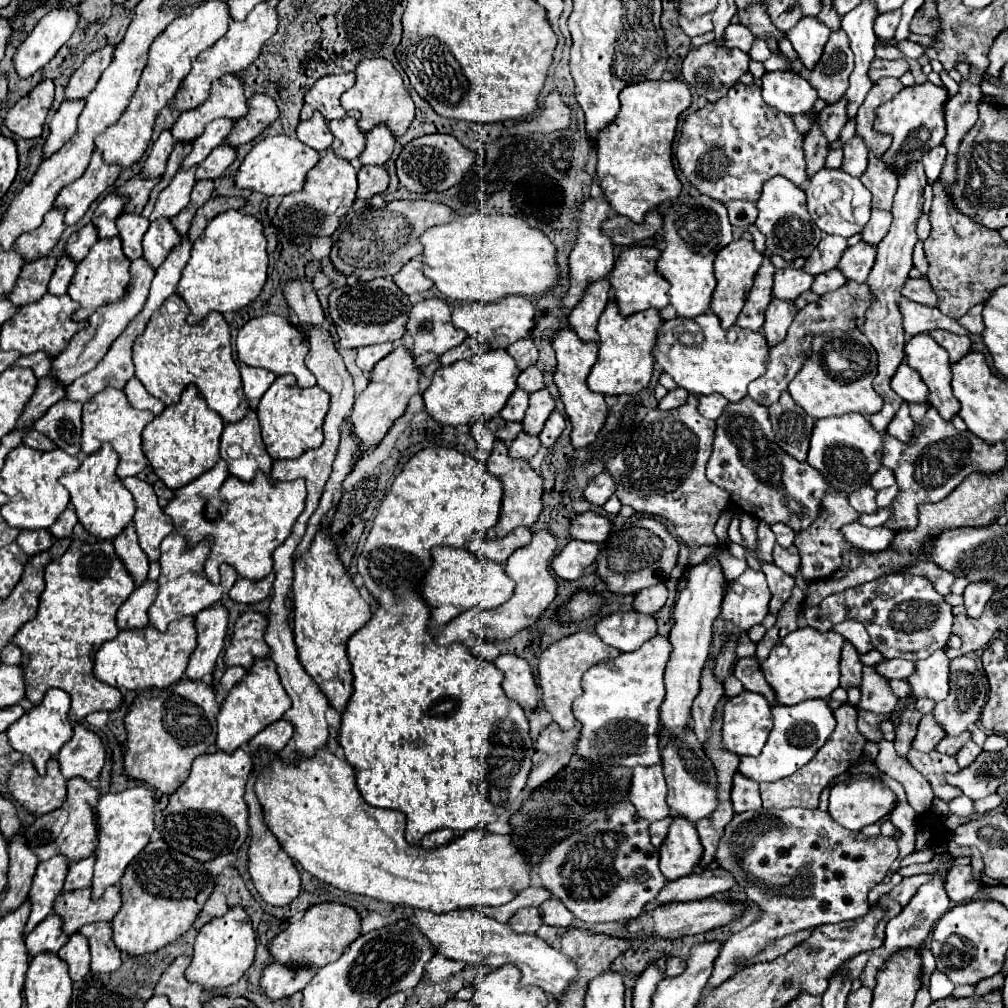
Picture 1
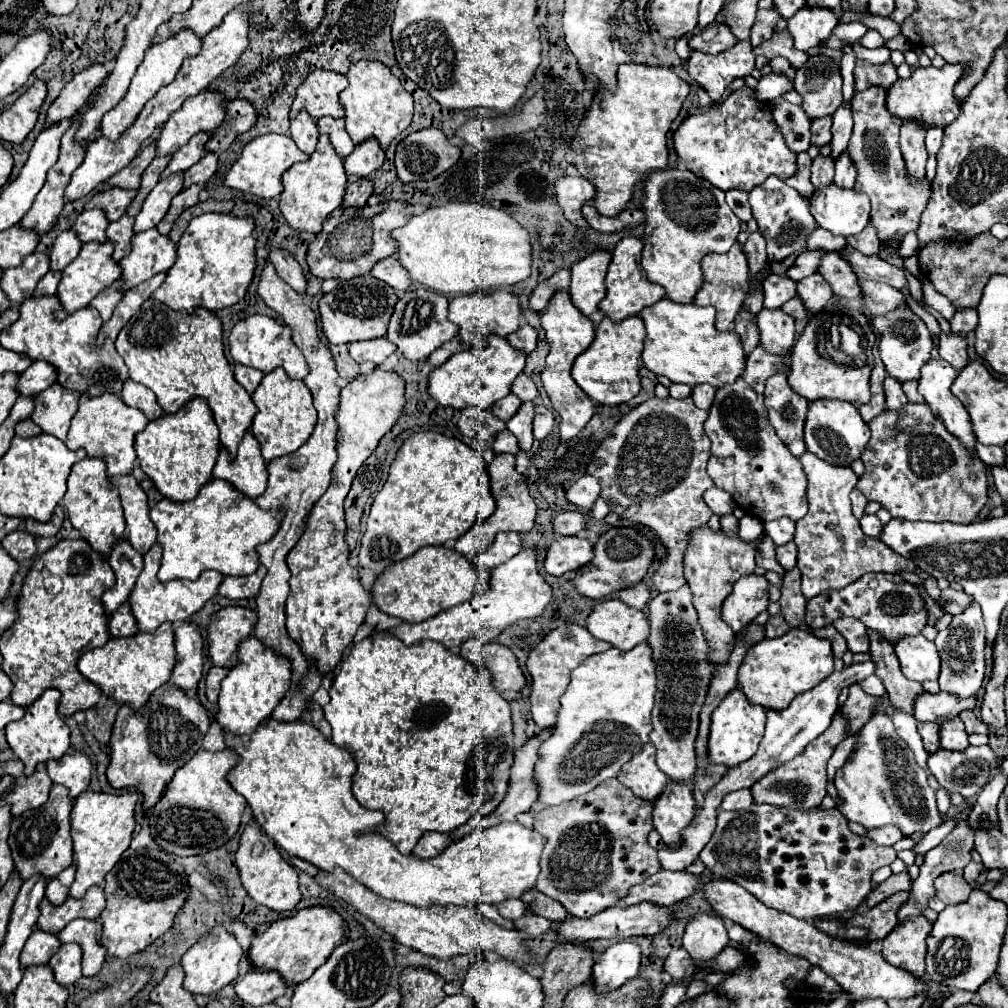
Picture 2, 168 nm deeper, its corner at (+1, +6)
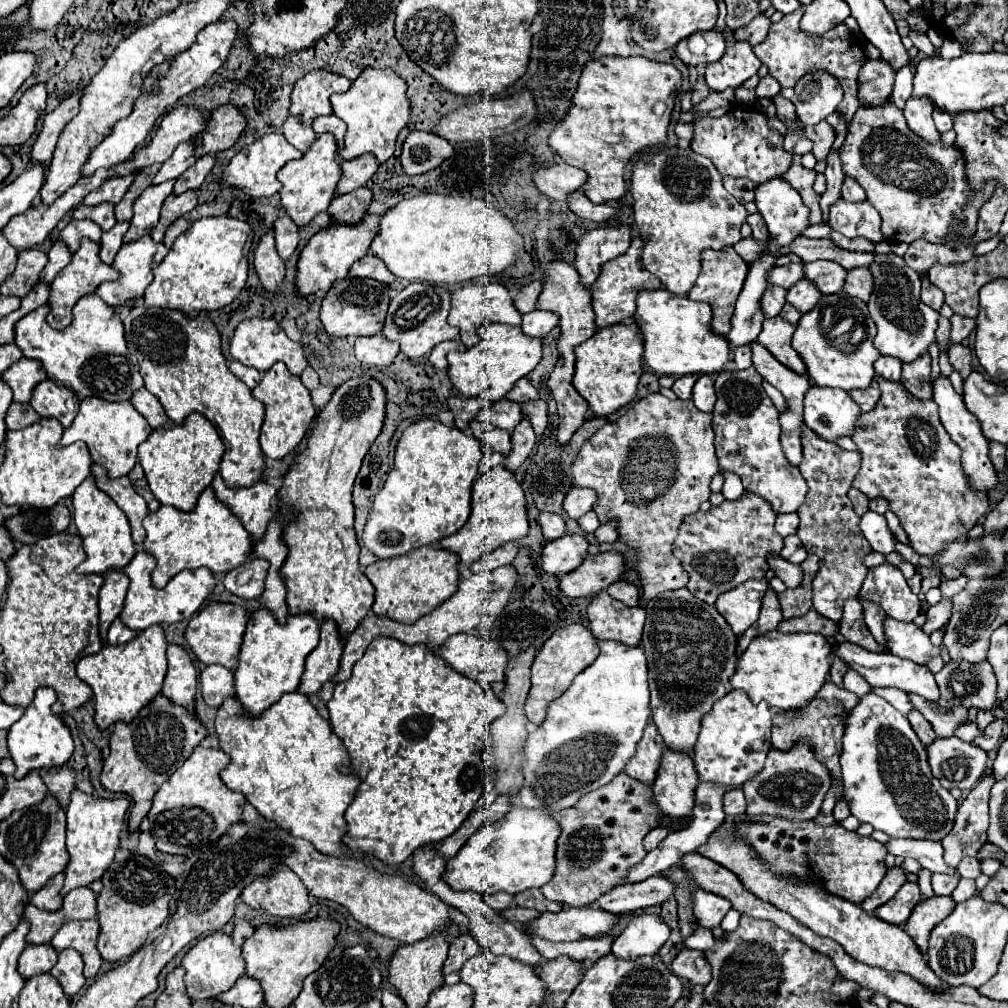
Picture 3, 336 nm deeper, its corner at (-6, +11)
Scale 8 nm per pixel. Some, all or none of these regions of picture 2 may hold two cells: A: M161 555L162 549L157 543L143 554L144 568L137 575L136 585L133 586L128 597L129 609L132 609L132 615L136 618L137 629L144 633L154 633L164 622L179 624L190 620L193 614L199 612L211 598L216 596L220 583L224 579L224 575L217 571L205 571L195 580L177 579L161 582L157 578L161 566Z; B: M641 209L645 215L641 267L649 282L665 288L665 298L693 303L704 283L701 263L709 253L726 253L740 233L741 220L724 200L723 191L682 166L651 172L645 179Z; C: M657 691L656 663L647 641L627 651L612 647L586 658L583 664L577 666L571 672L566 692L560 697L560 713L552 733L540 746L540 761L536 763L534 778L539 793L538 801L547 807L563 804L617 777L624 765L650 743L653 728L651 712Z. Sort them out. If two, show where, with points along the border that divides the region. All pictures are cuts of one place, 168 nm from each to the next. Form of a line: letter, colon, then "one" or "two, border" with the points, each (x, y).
A: one
B: one
C: one

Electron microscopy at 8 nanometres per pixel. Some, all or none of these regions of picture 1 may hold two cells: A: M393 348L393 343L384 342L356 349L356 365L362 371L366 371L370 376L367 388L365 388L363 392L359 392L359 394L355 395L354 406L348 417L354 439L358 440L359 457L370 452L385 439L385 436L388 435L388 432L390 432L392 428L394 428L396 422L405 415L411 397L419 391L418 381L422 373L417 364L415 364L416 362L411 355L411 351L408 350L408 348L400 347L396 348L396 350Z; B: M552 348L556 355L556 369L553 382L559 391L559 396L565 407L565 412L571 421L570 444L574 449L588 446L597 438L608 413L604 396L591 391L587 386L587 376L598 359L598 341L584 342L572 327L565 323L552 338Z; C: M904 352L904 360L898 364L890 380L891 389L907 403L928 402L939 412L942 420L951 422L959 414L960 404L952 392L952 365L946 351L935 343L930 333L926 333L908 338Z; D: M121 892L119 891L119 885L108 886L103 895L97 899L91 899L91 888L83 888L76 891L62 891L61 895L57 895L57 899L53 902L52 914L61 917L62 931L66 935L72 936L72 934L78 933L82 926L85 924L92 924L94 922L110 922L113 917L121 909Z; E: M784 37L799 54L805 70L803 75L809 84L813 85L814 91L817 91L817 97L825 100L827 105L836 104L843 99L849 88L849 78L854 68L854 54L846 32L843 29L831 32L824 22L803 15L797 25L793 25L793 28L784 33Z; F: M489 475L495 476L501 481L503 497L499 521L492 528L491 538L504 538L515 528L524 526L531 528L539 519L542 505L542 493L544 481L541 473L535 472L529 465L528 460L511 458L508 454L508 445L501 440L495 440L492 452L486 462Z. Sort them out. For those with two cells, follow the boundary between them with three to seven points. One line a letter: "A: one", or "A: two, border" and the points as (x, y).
A: two, border (393, 349), (372, 368), (369, 374)
B: one
C: two, border (904, 360), (918, 373), (926, 385), (928, 401)
D: one
E: two, border (832, 32), (824, 44), (820, 57), (809, 70), (805, 71)
F: one

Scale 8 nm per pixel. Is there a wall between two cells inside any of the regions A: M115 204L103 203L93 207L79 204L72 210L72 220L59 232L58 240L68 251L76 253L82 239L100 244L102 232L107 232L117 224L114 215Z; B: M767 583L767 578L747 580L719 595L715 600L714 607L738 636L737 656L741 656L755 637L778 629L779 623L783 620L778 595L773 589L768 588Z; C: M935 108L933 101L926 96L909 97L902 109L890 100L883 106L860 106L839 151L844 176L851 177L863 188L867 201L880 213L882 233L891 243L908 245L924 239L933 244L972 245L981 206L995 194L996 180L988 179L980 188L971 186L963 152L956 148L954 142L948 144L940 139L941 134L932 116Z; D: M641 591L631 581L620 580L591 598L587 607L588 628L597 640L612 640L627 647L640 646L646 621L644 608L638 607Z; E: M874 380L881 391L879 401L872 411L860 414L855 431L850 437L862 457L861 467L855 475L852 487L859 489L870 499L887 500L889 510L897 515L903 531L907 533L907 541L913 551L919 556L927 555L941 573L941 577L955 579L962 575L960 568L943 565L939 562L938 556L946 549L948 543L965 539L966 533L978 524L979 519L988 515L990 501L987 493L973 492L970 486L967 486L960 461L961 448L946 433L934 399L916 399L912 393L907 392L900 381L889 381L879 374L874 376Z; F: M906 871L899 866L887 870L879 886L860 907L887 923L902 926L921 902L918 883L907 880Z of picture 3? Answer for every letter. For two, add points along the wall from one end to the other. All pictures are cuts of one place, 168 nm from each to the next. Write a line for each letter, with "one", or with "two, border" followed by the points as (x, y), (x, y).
A: two, border (72, 220), (90, 219), (102, 231)
B: two, border (767, 587), (762, 595), (757, 618), (738, 636)
C: two, border (902, 109), (902, 115), (906, 123), (916, 134), (930, 141), (937, 140), (939, 137)
D: two, border (606, 589), (614, 598), (629, 606), (637, 606)
E: one
F: two, border (907, 880), (890, 898), (874, 912)

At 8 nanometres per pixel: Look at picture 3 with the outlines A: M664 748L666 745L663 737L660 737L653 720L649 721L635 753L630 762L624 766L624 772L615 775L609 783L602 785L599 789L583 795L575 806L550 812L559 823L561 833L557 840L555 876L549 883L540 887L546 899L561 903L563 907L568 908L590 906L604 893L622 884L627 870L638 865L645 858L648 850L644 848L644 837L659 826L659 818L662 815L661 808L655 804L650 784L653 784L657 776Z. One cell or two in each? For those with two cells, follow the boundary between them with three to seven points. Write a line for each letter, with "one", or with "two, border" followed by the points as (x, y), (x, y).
A: two, border (623, 772), (636, 779), (649, 784)

